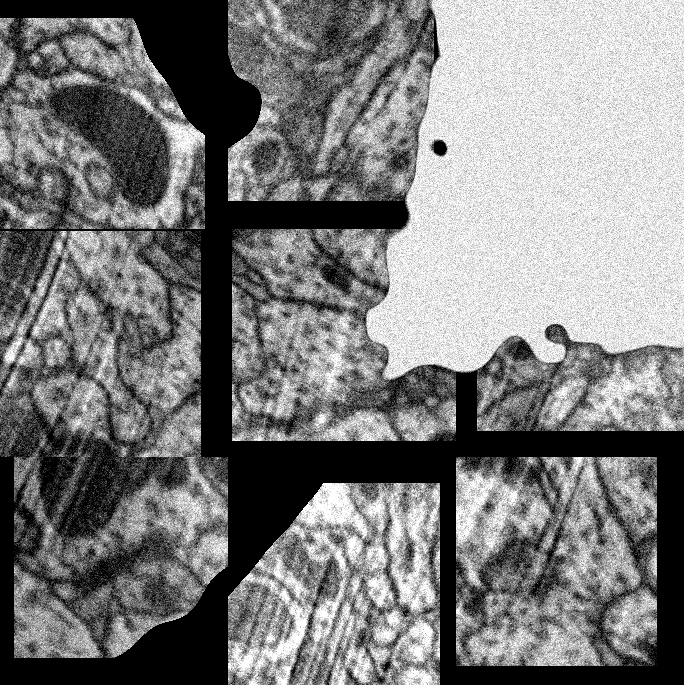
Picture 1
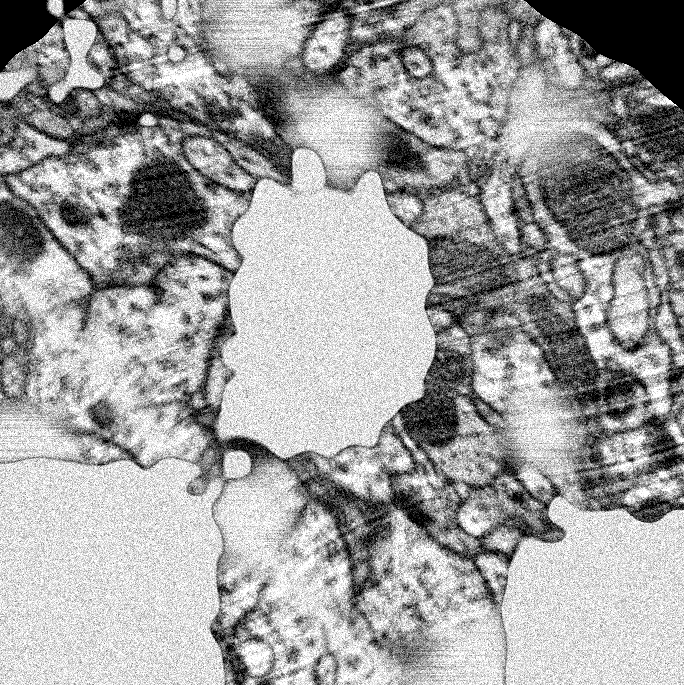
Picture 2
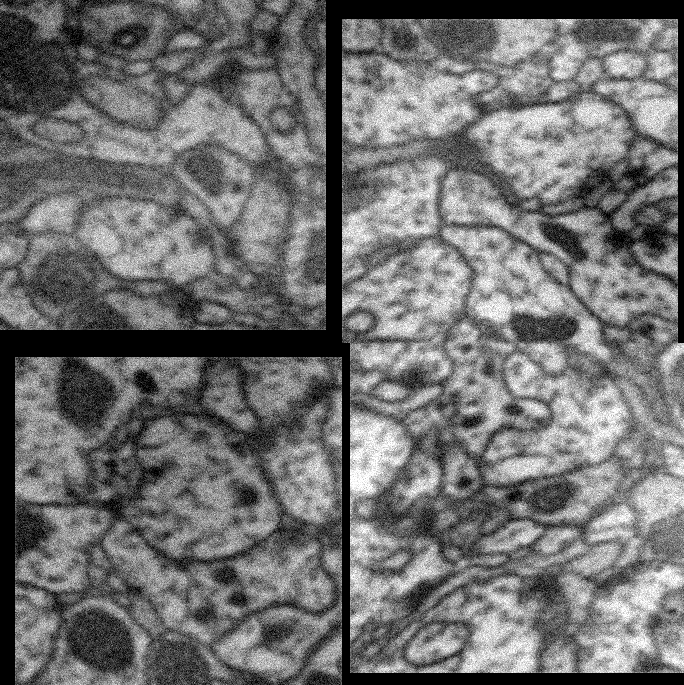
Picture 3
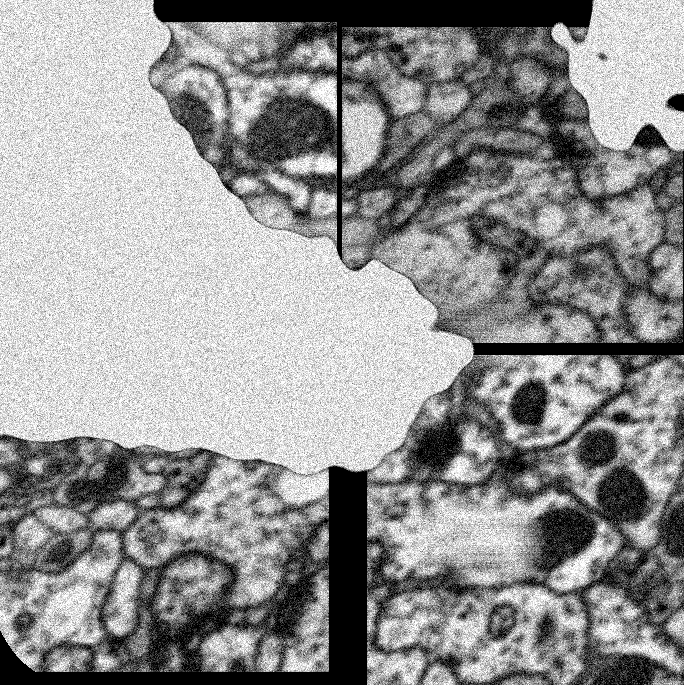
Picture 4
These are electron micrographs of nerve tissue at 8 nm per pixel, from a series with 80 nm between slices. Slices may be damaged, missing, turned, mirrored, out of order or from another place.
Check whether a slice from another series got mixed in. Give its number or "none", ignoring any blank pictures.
none

